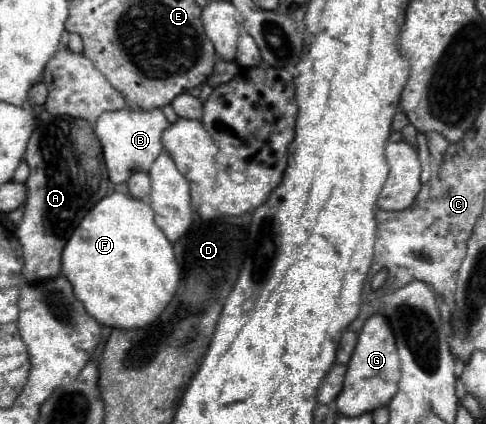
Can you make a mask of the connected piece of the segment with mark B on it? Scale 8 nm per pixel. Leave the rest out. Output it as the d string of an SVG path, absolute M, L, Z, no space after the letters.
M121 109L121 111L103 113L95 123L95 133L103 145L103 157L111 183L125 183L135 171L147 173L153 161L163 153L161 135L167 127L169 121L161 109L153 109L153 111Z

